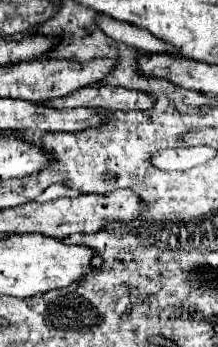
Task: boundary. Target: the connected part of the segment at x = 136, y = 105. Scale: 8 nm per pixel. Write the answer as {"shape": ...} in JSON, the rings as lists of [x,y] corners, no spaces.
{"shape":[[[86,86],[64,98],[42,102],[52,108],[106,108],[106,110],[148,110],[156,98],[140,94],[138,90],[120,90],[120,86]]]}

